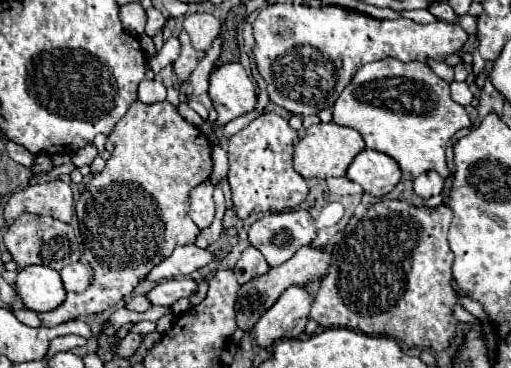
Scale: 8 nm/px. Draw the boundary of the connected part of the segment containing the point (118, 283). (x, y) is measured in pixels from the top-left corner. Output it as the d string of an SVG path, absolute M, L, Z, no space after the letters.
M136 101L120 119L116 129L108 135L108 139L114 143L114 151L106 161L106 167L102 173L90 179L76 203L76 215L84 239L84 255L92 267L92 281L82 293L68 293L64 303L58 305L54 311L38 313L38 319L44 327L56 327L64 321L102 313L118 305L150 273L152 267L170 257L176 247L194 245L200 233L200 229L188 215L188 193L192 191L192 187L206 181L212 173L212 147L204 133L184 121L178 115L176 107L172 107L168 101L152 105Z

